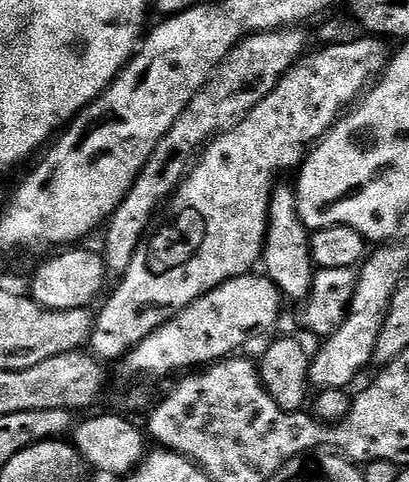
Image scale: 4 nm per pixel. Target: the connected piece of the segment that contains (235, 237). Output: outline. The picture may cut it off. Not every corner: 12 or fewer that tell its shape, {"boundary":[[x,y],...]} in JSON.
{"boundary":[[307,51],[202,149],[96,312],[121,361],[259,263],[274,172],[384,71]]}

